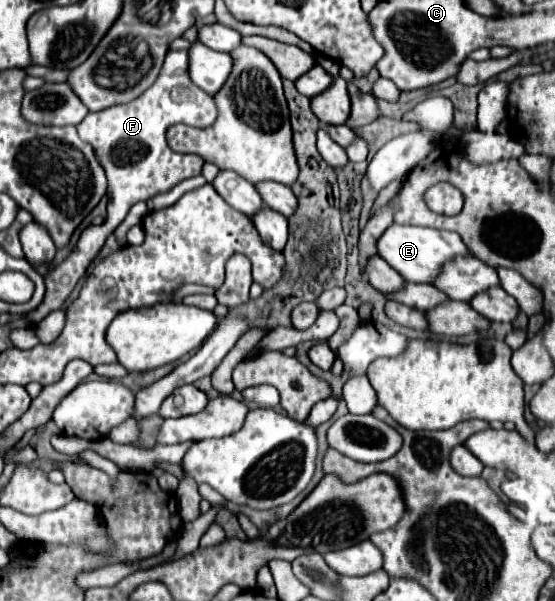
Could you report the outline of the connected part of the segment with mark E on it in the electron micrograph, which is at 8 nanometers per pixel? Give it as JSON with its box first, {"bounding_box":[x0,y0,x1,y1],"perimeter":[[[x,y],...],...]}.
{"bounding_box":[377,225,469,285],"perimeter":[[[391,225],[379,237],[377,251],[401,277],[405,277],[405,281],[429,283],[429,285],[433,285],[439,279],[445,263],[449,263],[455,257],[469,255],[469,249],[465,247],[465,243],[457,233],[429,229],[429,227],[413,227],[413,225]]]}

